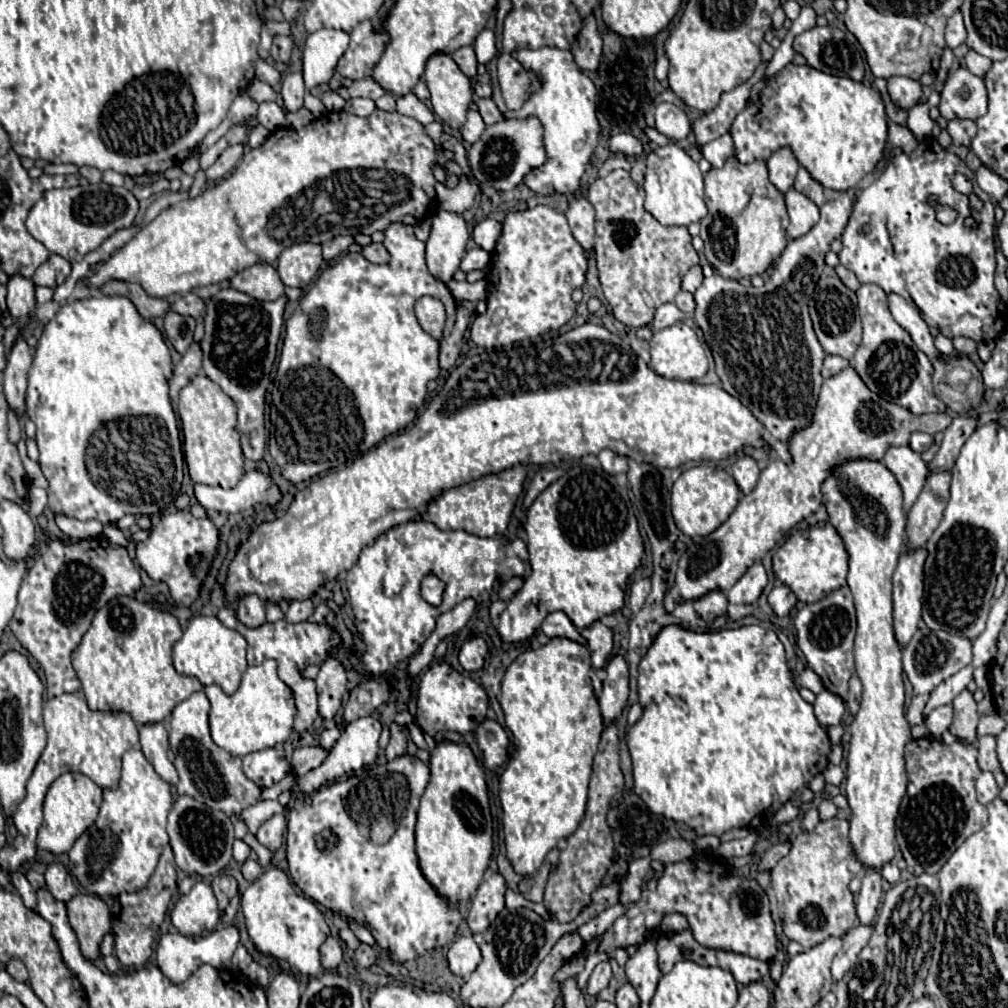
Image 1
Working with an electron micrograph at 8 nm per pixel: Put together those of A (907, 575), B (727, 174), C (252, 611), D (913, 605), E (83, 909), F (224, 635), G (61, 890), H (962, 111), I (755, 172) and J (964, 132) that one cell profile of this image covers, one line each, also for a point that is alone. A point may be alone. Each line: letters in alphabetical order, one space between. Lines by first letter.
A D
B I
C
E
F
G
H
J

